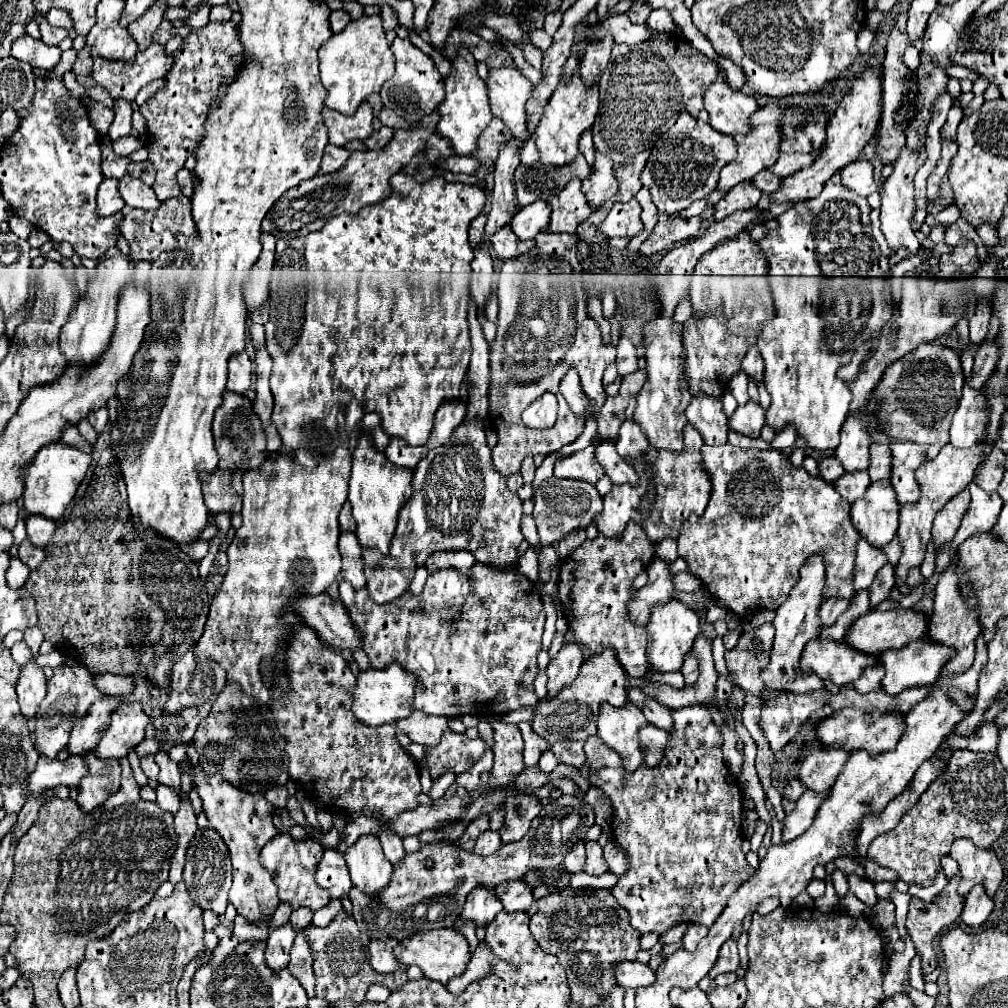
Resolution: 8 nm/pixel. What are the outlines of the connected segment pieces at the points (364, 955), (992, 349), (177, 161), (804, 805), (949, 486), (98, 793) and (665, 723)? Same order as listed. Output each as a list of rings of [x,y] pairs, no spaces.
[[[339,913],[327,927],[309,927],[307,939],[313,947],[313,971],[315,971],[315,993],[317,997],[327,999],[329,1003],[335,1003],[339,999],[353,999],[363,1001],[367,987],[373,983],[385,985],[389,991],[397,991],[403,987],[409,979],[405,969],[399,969],[395,973],[383,975],[373,971],[369,963],[369,937],[361,933],[353,921],[351,915]]]
[[[983,341],[977,347],[975,363],[973,363],[973,373],[971,373],[969,381],[967,381],[967,385],[979,391],[983,387],[983,383],[987,381],[987,377],[991,375],[995,363],[997,363],[997,345],[993,341]]]
[[[209,23],[203,29],[195,29],[181,49],[173,53],[175,65],[167,75],[167,85],[159,89],[147,103],[141,105],[141,113],[147,119],[147,151],[149,161],[157,171],[153,191],[161,201],[181,195],[177,187],[177,171],[183,169],[187,155],[191,155],[205,137],[205,119],[209,107],[221,83],[233,81],[237,67],[241,65],[243,47],[239,43],[237,27],[229,23]]]
[[[807,789],[799,799],[797,799],[797,807],[785,817],[785,827],[783,827],[783,843],[795,839],[797,835],[801,835],[805,829],[811,827],[821,803],[829,797],[829,791],[817,793]]]
[[[979,443],[973,445],[973,447],[969,447],[969,449],[961,449],[961,451],[957,451],[951,445],[945,445],[935,459],[923,463],[917,469],[917,481],[921,485],[921,499],[917,503],[901,505],[901,515],[899,515],[897,537],[899,537],[899,543],[901,543],[901,549],[903,549],[901,557],[899,557],[899,563],[895,567],[895,577],[899,581],[907,579],[907,573],[909,573],[909,569],[913,565],[921,565],[921,561],[925,557],[927,543],[931,539],[931,523],[933,523],[937,511],[951,497],[955,497],[957,493],[961,493],[973,481],[975,469],[983,463],[983,459],[985,459],[985,455],[989,455],[989,451],[991,451],[991,447],[981,447]]]
[[[93,753],[87,755],[89,775],[79,783],[79,797],[77,803],[85,813],[97,809],[111,791],[117,793],[119,779],[121,779],[121,765],[117,759],[99,759]]]
[[[647,699],[643,705],[645,711],[645,719],[649,719],[649,723],[665,729],[665,731],[673,731],[673,717],[671,717],[671,707],[657,703],[655,699]]]

